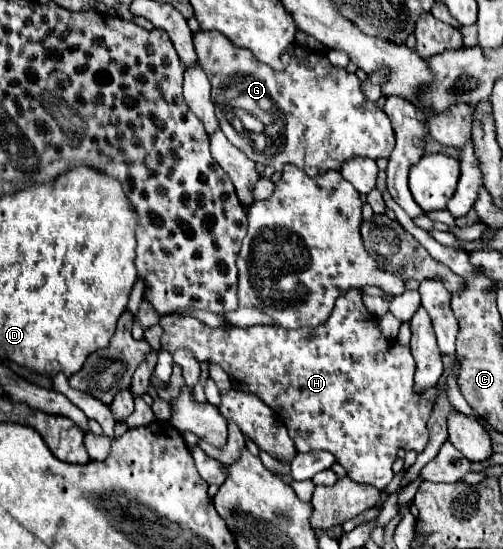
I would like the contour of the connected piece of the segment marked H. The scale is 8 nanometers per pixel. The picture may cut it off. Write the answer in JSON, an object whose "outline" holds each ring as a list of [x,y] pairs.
{"outline":[[[348,289],[336,299],[336,307],[326,325],[316,329],[284,329],[276,325],[252,325],[252,327],[228,327],[212,329],[202,321],[186,315],[164,315],[160,319],[162,327],[162,349],[174,353],[176,349],[188,349],[194,353],[198,363],[220,365],[234,387],[258,395],[272,411],[282,415],[282,421],[296,443],[300,453],[316,451],[310,447],[324,447],[336,461],[346,469],[346,475],[356,483],[374,485],[384,489],[394,477],[392,466],[398,449],[412,449],[422,453],[428,443],[426,419],[430,417],[434,403],[438,399],[438,389],[426,389],[424,393],[414,391],[414,357],[410,347],[398,345],[382,337],[376,317],[364,307],[362,293],[358,289]]]}

